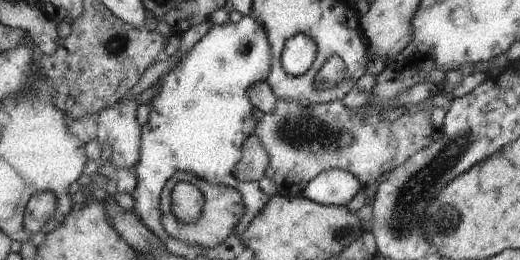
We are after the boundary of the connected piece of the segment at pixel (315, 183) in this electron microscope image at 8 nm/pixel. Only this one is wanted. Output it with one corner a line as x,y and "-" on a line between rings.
330,169
311,179
302,196
320,205
345,206
360,189
364,186
355,175
341,169

